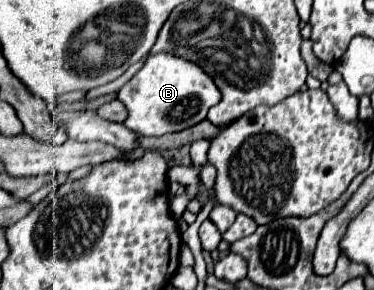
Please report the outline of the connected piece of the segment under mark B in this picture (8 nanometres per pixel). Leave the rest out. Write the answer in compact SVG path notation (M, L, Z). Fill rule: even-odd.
M159 53L149 57L145 65L121 87L117 99L127 107L127 119L123 125L133 129L139 135L167 135L175 131L189 129L207 117L211 105L219 103L219 89L199 69L197 65L181 59L171 57L167 53Z

